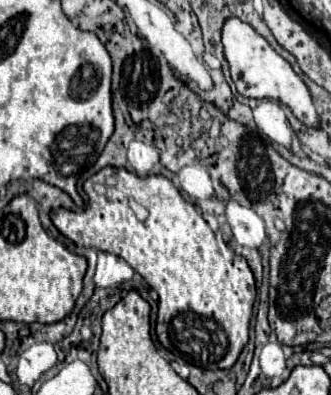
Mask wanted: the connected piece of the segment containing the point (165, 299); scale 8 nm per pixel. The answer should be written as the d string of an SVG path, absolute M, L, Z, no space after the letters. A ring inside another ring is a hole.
M105 167L105 169L101 169L99 173L95 173L93 177L89 177L89 179L83 183L83 187L85 187L85 193L87 193L87 197L89 197L89 205L87 205L83 211L77 211L77 213L75 213L75 211L69 211L69 209L55 209L55 211L51 213L51 221L55 223L55 227L57 227L65 237L69 237L75 245L95 247L95 249L99 249L99 251L107 251L107 253L113 253L113 255L125 259L125 261L147 281L147 285L153 287L153 289L159 293L159 313L157 313L155 331L157 331L159 343L161 343L165 349L169 349L175 357L181 357L185 363L195 365L195 367L201 367L201 369L229 369L229 367L233 367L233 363L237 361L241 349L243 349L245 343L249 341L249 321L251 321L253 303L255 303L255 295L257 295L257 291L255 291L255 279L253 273L251 273L251 269L249 269L249 265L247 265L247 261L245 261L243 257L235 255L235 252L230 249L220 233L216 234L211 231L211 227L209 227L207 221L203 219L203 215L201 215L199 211L195 211L195 209L197 209L196 206L193 203L189 203L189 201L185 201L185 199L181 197L181 193L177 191L177 187L175 187L167 177L163 177L163 175L151 175L151 177L141 179L141 177L137 177L135 173L129 173L129 171L123 169L123 167ZM129 197L133 197L139 205L147 207L149 217L147 217L145 221L139 221L139 219L135 217L133 209L129 207Z

